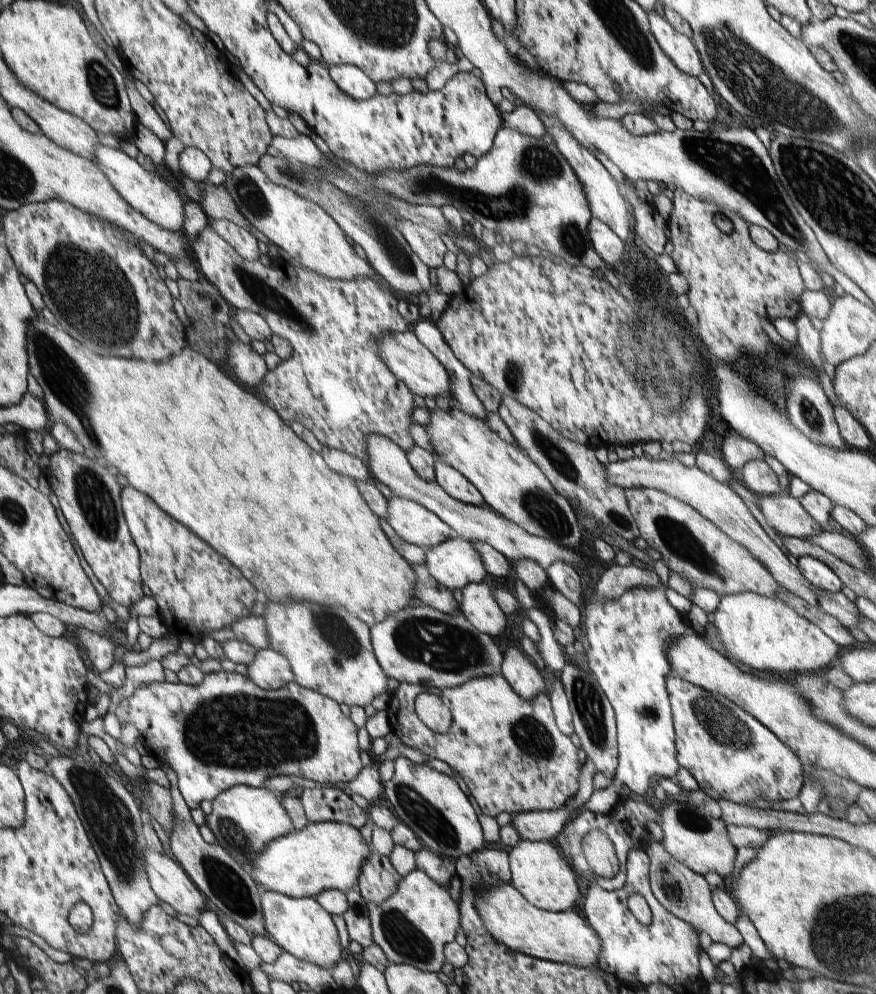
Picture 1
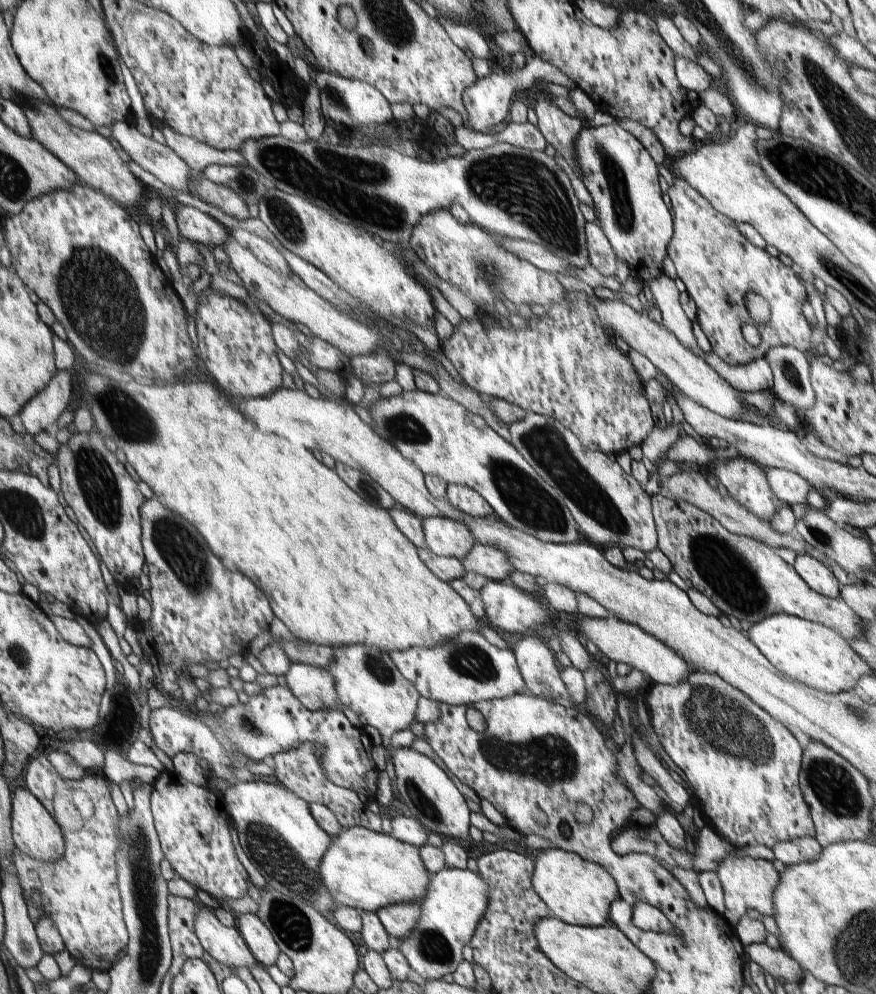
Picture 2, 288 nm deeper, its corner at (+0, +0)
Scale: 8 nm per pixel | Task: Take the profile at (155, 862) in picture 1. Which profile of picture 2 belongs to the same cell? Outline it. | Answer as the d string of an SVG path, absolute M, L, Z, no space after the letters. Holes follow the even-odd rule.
M197 906L195 934L201 946L227 968L251 968L257 964L253 952L237 928L227 928L207 906Z

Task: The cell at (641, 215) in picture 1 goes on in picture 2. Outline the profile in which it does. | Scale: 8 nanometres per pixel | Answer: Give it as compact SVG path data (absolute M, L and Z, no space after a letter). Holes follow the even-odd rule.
M613 120L613 124L607 126L597 126L589 128L583 126L581 132L577 134L575 140L575 162L581 172L581 182L585 184L587 192L593 198L595 210L597 210L597 224L601 226L603 234L607 236L611 248L615 250L615 256L623 260L629 268L629 274L637 282L649 282L661 276L661 260L667 254L667 244L673 238L673 218L669 216L667 206L661 200L661 190L659 190L659 172L653 160L649 158L647 150L619 126L619 120Z

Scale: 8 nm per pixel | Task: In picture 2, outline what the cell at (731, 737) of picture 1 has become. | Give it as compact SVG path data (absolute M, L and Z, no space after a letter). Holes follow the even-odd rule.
M689 672L689 678L677 686L651 682L641 692L641 702L647 710L647 720L657 734L659 750L663 752L669 766L685 776L685 780L695 788L701 802L695 806L703 806L699 812L713 830L719 830L729 842L737 846L751 842L763 844L769 850L777 842L787 842L793 838L815 838L809 806L803 800L799 788L803 750L779 720L771 718L761 706L757 706L745 694L737 692L737 688L729 686L723 678L707 672Z

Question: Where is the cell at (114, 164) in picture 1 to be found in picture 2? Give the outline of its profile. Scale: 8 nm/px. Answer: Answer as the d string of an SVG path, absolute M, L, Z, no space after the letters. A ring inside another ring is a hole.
M21 104L21 108L23 108L23 114L27 116L33 138L41 142L49 152L53 152L61 162L65 162L65 166L69 166L77 174L77 180L81 184L91 186L97 192L107 194L109 198L115 198L127 208L133 208L135 204L139 204L139 200L143 200L141 198L143 188L139 180L129 172L125 160L119 158L119 154L115 152L109 140L105 140L97 132L87 132L65 122L61 114L57 114L57 110L53 110L47 104L31 104L31 106Z

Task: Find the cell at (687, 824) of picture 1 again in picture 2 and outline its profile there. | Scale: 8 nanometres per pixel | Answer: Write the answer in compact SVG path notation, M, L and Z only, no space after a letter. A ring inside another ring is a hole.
M741 854L739 856L725 856L713 872L719 878L721 888L723 888L725 910L721 916L729 922L731 928L739 922L739 918L745 914L747 908L757 910L759 914L763 914L763 918L773 914L771 894L779 884L779 872L775 872L775 868L767 860L753 860L753 858L741 856Z

